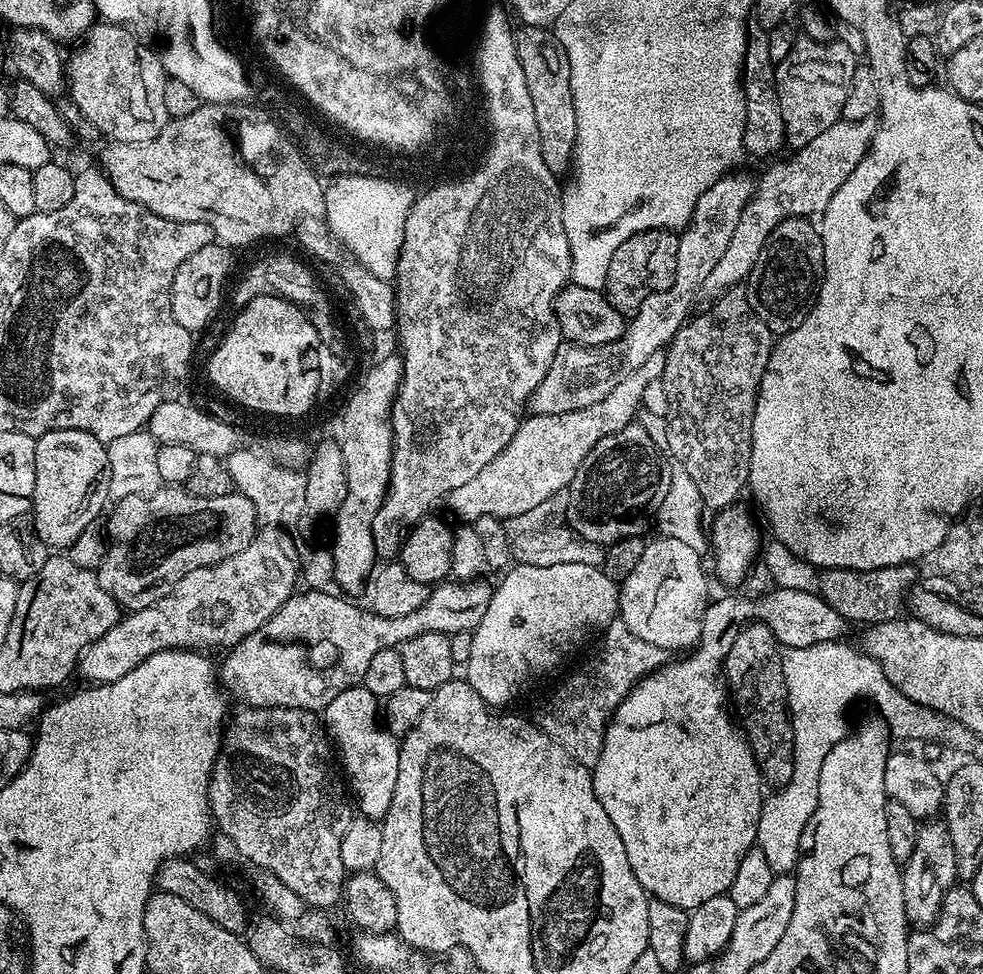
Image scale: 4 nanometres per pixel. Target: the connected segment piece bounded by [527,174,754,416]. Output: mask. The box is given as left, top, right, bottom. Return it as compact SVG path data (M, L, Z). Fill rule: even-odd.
M736 175L724 176L714 184L709 192L702 194L702 198L698 198L691 220L679 233L678 270L674 270L672 286L665 292L650 294L650 298L646 298L646 302L642 302L639 310L627 321L623 334L614 342L593 348L561 347L560 351L556 353L552 365L546 370L546 376L542 378L542 382L538 382L538 388L528 399L527 407L530 409L531 415L566 414L570 410L582 410L586 406L594 406L594 402L602 402L602 398L606 398L606 394L610 394L610 390L614 390L614 386L618 386L618 382L622 382L622 378L626 378L626 374L638 370L638 366L642 366L642 362L646 362L646 358L650 358L650 354L659 352L671 344L673 338L676 337L676 331L684 325L689 317L690 311L688 312L688 310L692 306L692 299L695 298L696 292L698 296L702 285L710 275L710 270L714 270L718 258L722 258L722 253L726 250L731 235L734 234L734 226L738 222L740 212L748 204L754 191L753 177Z

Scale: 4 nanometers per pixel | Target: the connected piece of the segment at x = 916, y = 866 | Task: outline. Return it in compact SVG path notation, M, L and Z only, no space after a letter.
M932 818L916 829L916 841L910 858L903 861L900 881L902 882L902 906L909 925L923 930L935 922L946 894L957 883L954 842L950 842L948 825Z

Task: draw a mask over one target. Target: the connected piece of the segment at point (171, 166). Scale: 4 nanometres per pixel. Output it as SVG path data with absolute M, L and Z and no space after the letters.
M202 102L198 106L198 110L193 110L193 112L191 112L191 114L186 114L185 116L177 116L175 118L169 119L168 125L165 128L163 128L163 130L161 130L161 132L158 134L158 138L150 138L150 142L118 142L117 140L114 140L114 141L105 143L104 144L104 145L106 145L105 148L102 149L100 152L100 161L98 161L99 167L102 169L104 175L108 177L109 182L111 182L111 184L114 186L114 190L118 190L118 194L122 194L122 198L126 198L130 202L138 202L144 208L149 208L150 211L158 214L162 218L166 218L167 220L177 220L178 222L203 222L203 224L205 224L206 226L210 226L210 230L212 231L213 237L215 237L215 239L217 241L219 241L219 243L227 246L229 249L232 249L232 250L237 250L236 248L244 248L247 246L247 244L254 243L255 240L266 239L267 236L284 236L284 235L286 235L287 232L290 231L291 228L295 226L296 222L303 216L304 212L308 216L318 215L318 217L319 217L321 215L321 213L323 213L323 211L324 211L324 202L322 199L321 181L319 179L317 179L317 177L315 175L313 175L313 176L300 176L300 188L292 188L292 184L288 184L288 188L284 188L284 194L282 194L281 192L276 192L274 190L270 190L270 186L266 186L266 182L263 180L263 178L260 175L258 175L258 173L256 173L255 170L248 167L248 165L245 164L243 160L241 160L240 153L238 151L237 145L234 143L233 137L230 135L230 132L229 132L230 137L228 137L227 130L224 129L222 125L220 125L220 119L222 119L224 116L223 110L225 110L225 109L223 107L221 107L221 105L219 105L219 104L210 104L210 103L203 103Z

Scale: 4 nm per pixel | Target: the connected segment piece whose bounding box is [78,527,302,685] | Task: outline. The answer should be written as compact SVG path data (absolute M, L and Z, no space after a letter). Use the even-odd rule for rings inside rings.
M261 527L256 537L238 554L226 558L217 564L202 566L198 570L190 570L186 578L182 578L158 602L146 606L137 612L128 612L113 628L106 630L98 642L89 644L78 661L79 675L84 675L85 681L93 685L118 682L125 674L130 674L134 666L138 666L146 658L164 652L167 648L182 648L185 650L208 650L204 648L221 648L227 650L242 638L254 634L286 603L297 591L298 573L302 564L298 559L293 533L281 527Z

